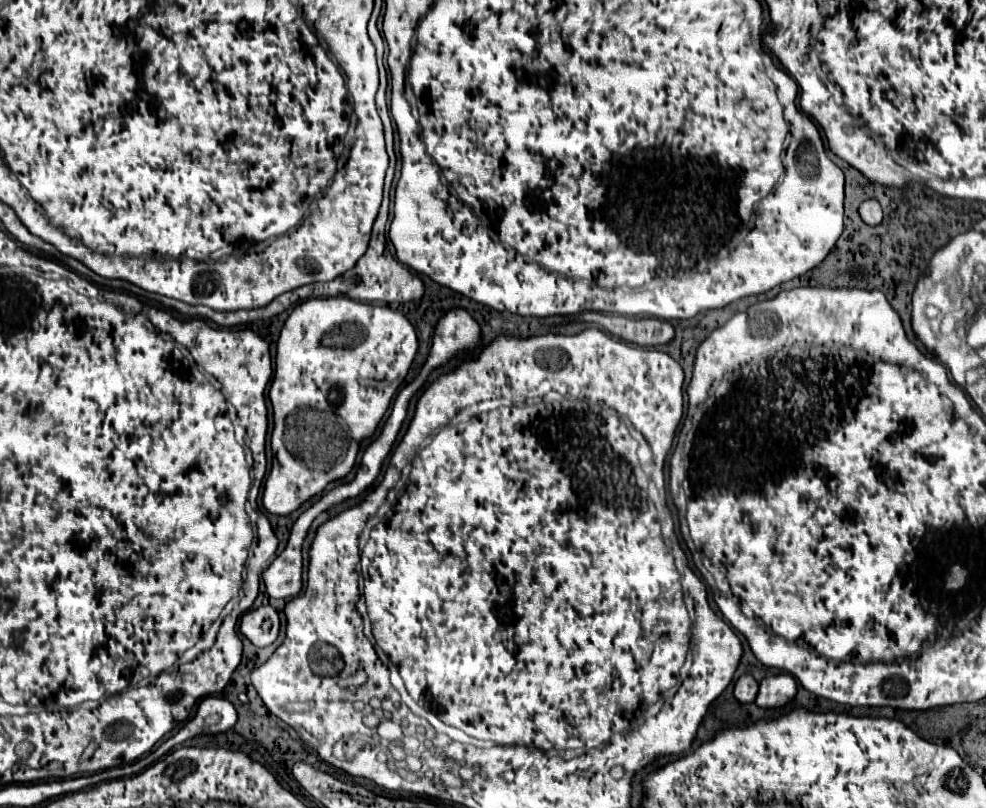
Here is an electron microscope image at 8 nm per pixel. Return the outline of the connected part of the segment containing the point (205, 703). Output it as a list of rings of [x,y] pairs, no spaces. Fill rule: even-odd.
[[[207,696],[199,702],[195,716],[181,728],[181,732],[177,732],[171,740],[163,742],[160,750],[160,759],[165,756],[171,748],[179,746],[181,742],[193,738],[195,734],[217,734],[217,732],[225,732],[229,728],[233,728],[237,722],[237,710],[233,708],[233,704],[225,698],[215,698],[215,696]]]

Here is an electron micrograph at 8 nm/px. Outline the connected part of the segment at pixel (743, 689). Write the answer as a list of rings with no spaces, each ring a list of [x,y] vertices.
[[[741,676],[741,678],[735,682],[735,698],[737,698],[739,702],[743,702],[743,704],[755,702],[757,692],[759,692],[759,684],[755,682],[753,676]]]

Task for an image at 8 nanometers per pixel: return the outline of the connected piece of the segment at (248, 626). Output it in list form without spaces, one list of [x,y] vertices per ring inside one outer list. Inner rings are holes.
[[[271,604],[247,610],[241,618],[239,630],[245,634],[247,640],[251,640],[257,648],[265,648],[273,644],[279,636],[279,614]]]

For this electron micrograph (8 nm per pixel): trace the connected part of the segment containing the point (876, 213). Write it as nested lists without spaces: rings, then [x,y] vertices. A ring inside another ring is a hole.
[[[865,200],[859,206],[859,214],[861,214],[863,222],[869,224],[869,226],[879,226],[881,224],[881,206],[879,206],[877,200]]]

